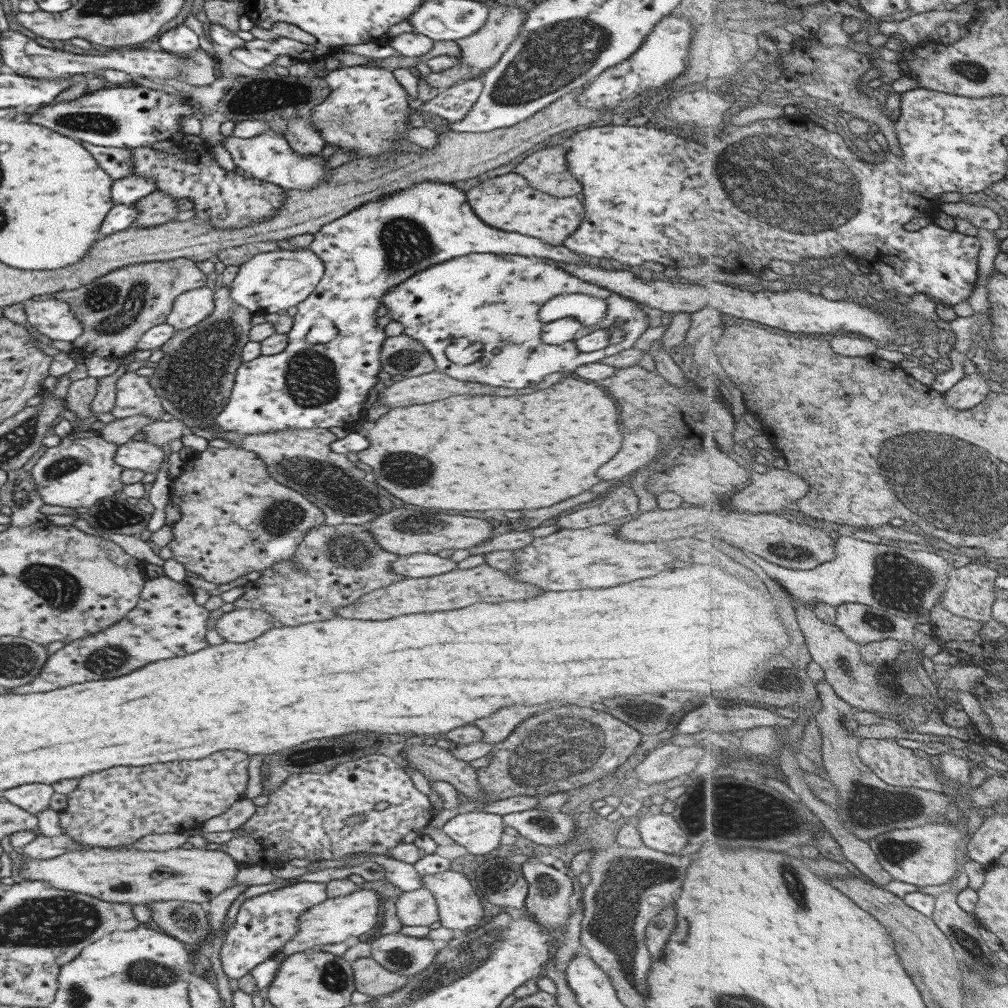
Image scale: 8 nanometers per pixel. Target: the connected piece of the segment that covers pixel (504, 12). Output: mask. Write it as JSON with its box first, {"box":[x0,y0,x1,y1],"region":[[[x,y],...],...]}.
{"box":[455,5,528,75],"region":[[[499,5],[491,9],[480,30],[455,40],[460,48],[459,59],[472,68],[473,75],[493,67],[507,46],[517,38],[525,16],[528,12],[521,6]]]}

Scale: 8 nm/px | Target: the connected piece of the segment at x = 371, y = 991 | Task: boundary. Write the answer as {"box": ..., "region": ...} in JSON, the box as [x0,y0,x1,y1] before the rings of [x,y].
{"box":[350,956,407,997],"region":[[[370,956],[356,958],[350,962],[353,973],[354,990],[373,997],[381,997],[399,990],[407,982],[407,977],[385,970]]]}

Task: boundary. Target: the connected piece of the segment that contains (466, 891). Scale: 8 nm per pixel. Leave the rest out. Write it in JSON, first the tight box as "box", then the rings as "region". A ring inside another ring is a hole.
{"box":[419,870,483,934],"region":[[[445,870],[437,874],[419,875],[419,881],[435,899],[440,926],[457,934],[481,922],[483,906],[477,891],[463,874]]]}

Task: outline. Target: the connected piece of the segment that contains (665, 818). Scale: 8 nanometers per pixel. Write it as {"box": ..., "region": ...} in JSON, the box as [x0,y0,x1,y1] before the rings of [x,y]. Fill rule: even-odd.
{"box":[637,812,687,855],"region":[[[668,812],[645,814],[637,818],[641,844],[659,853],[678,855],[687,844],[687,837]]]}

